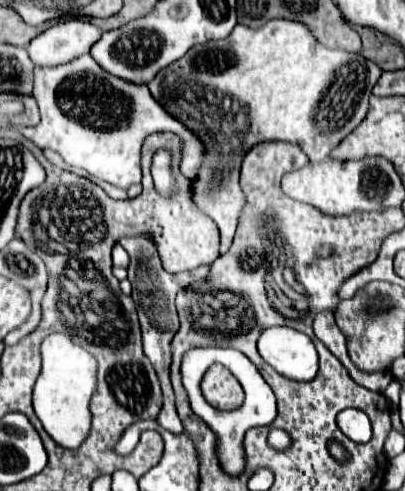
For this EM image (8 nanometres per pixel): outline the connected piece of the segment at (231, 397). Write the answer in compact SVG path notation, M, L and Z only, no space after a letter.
M212 365L202 379L202 393L218 409L234 409L242 403L242 387L222 365Z

